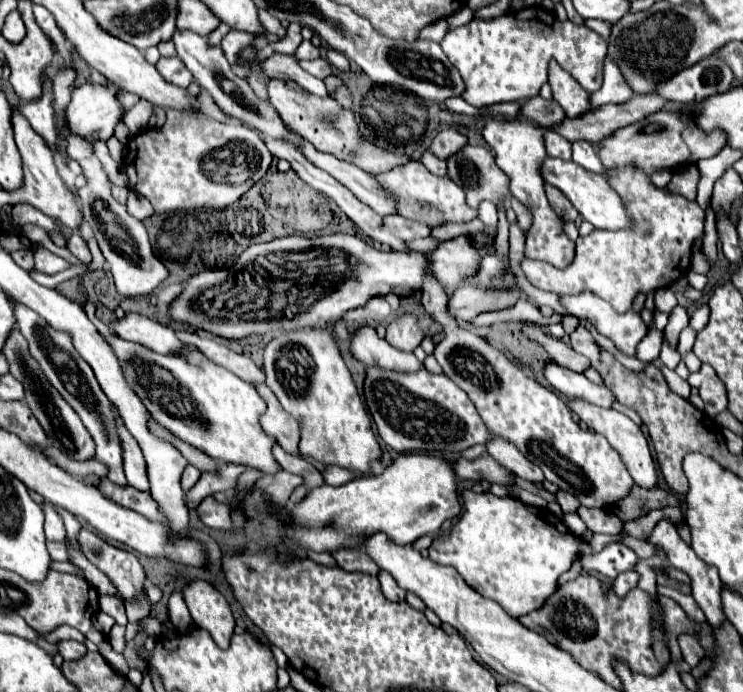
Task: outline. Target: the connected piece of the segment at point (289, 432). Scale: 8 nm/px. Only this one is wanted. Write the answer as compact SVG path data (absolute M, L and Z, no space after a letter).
M266 383L254 385L254 387L268 405L266 413L260 417L262 429L268 435L276 437L276 441L282 449L286 449L292 455L298 455L298 423L296 423L296 419L292 419L292 415L286 415L286 411L278 403L276 395L266 387Z

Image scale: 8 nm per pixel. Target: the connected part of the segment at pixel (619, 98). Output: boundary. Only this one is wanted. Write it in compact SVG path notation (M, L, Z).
M606 55L606 59L604 59L604 83L590 97L592 99L592 107L598 109L598 107L608 105L608 103L624 103L632 95L634 95L634 91L626 83L626 79L622 77L620 67L614 63L614 59L610 55Z

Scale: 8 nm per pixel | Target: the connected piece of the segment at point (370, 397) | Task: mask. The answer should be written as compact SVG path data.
M368 367L364 379L364 399L376 423L378 435L388 447L398 453L460 453L472 445L488 443L492 439L492 433L482 423L474 403L446 375L432 375L426 369L420 369L416 373L400 373Z

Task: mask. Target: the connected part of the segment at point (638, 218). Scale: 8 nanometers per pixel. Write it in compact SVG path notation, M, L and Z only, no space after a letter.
M612 167L606 181L620 195L632 225L618 231L594 229L576 241L576 257L566 269L556 269L550 263L526 259L522 271L528 281L544 291L558 295L578 295L590 291L608 301L618 313L632 309L638 293L650 293L670 287L690 271L692 245L704 231L704 211L696 201L672 195L666 187L658 189L650 177L638 167Z

